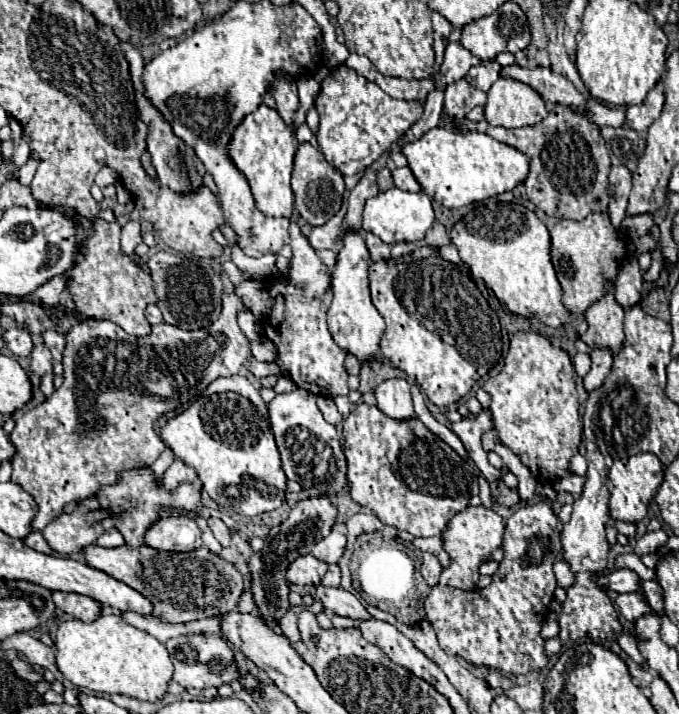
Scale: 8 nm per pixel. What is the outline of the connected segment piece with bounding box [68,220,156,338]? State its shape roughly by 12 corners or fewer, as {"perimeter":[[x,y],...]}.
{"perimeter":[[94,222],[70,272],[76,308],[146,336],[152,278],[120,252],[120,224]]}

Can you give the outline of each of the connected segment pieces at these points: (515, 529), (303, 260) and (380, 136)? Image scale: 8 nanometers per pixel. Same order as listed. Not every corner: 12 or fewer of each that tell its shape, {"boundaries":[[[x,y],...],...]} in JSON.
{"boundaries":[[[548,502],[506,524],[488,587],[432,586],[446,654],[514,676],[540,628],[562,550]],[[292,222],[290,282],[316,298],[330,272]],[[344,64],[314,78],[324,158],[364,172],[422,116]]]}

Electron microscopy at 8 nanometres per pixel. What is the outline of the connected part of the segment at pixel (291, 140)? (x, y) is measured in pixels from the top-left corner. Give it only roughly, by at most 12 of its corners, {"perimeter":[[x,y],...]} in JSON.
{"perimeter":[[260,104],[230,160],[262,214],[290,218],[296,128]]}

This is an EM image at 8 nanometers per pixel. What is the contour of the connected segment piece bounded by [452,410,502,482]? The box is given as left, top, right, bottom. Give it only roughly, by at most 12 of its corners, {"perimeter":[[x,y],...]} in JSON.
{"perimeter":[[482,410],[472,420],[452,424],[468,456],[488,482],[502,480],[482,450],[482,434],[492,430],[492,416]]}

